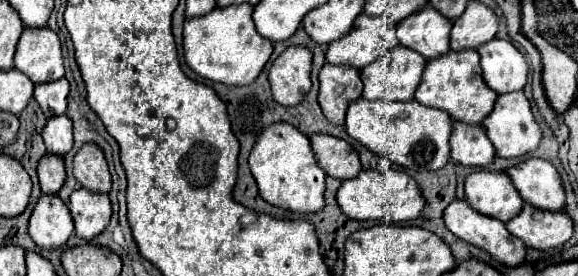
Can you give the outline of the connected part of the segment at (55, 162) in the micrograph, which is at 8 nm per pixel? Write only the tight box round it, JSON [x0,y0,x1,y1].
[37,155,65,195]

